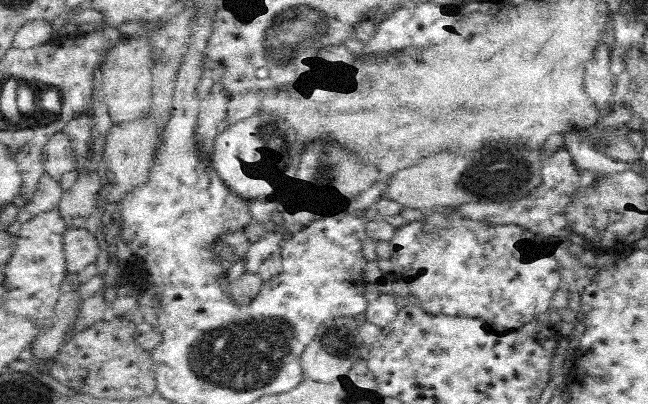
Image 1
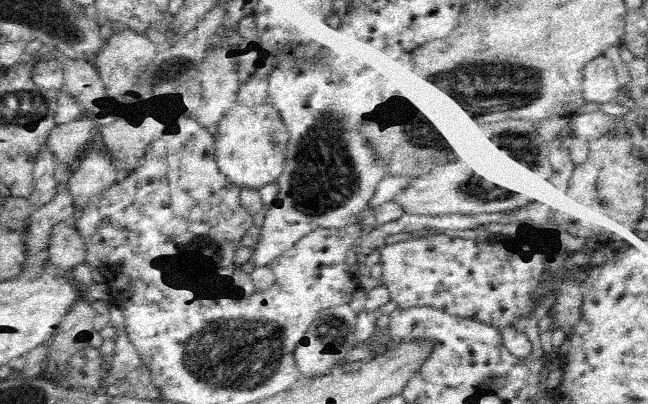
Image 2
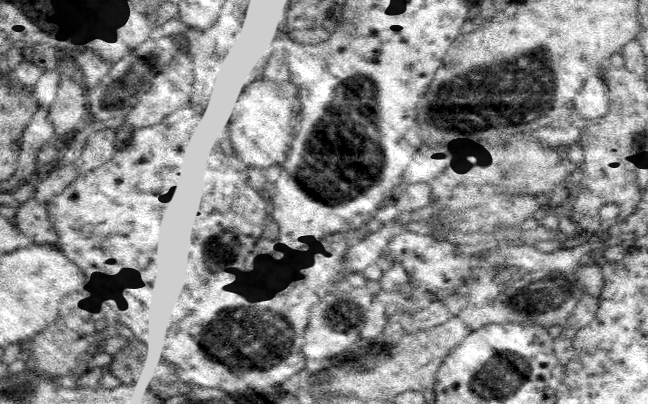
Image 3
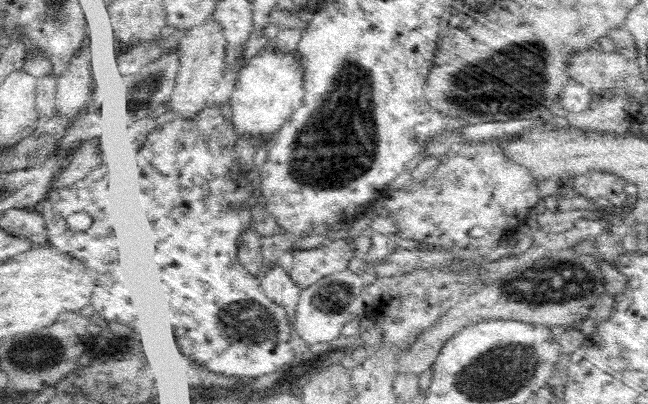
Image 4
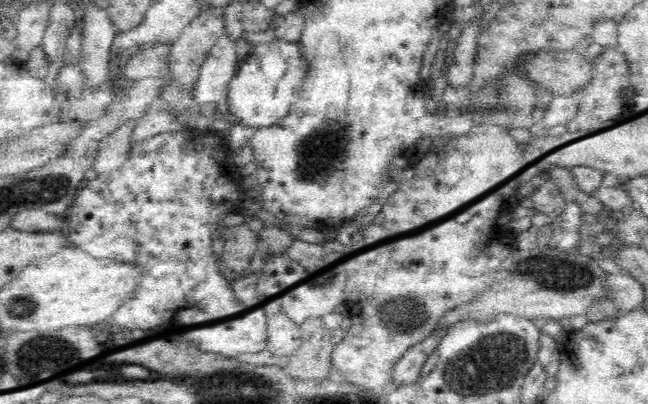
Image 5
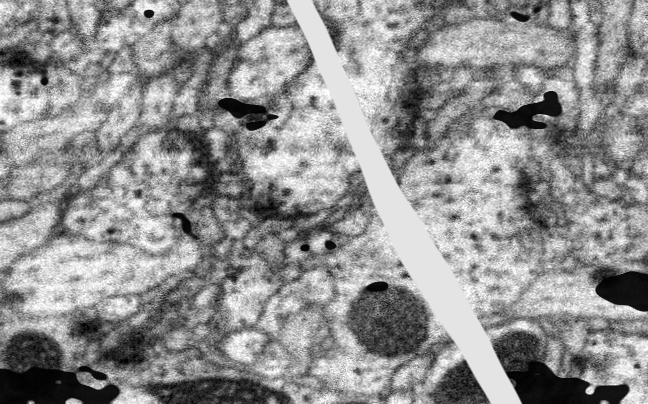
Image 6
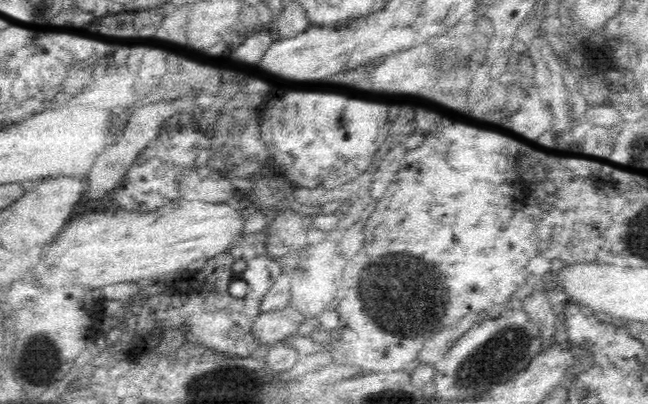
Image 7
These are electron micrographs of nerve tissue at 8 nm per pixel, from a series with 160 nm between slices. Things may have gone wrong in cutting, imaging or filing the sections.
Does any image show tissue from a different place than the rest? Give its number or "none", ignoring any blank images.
none

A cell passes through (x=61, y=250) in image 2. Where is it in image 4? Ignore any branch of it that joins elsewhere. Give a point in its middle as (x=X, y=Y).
(x=21, y=221)

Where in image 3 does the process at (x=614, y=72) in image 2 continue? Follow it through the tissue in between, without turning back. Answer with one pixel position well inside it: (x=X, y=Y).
(x=591, y=103)

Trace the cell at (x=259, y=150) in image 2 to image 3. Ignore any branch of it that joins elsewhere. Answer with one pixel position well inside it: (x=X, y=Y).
(x=262, y=124)

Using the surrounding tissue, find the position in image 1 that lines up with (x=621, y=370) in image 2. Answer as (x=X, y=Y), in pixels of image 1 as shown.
(x=629, y=355)

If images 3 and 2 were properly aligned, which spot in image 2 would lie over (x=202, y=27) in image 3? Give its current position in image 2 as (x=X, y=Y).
(x=210, y=42)

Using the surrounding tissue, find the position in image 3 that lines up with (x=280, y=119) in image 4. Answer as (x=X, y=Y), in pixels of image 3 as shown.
(x=282, y=125)

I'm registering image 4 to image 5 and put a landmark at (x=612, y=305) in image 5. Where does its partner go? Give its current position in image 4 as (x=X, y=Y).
(x=628, y=311)

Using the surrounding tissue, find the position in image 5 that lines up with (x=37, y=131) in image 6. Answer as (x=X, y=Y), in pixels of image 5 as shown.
(x=45, y=133)

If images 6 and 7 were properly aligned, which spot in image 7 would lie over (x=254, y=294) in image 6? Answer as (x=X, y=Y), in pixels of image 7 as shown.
(x=271, y=275)

